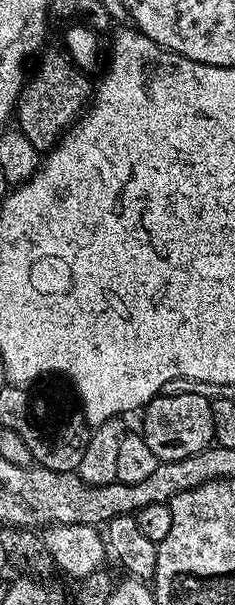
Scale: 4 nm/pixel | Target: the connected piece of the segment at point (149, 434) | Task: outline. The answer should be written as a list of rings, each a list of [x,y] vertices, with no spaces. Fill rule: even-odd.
[[[190,393],[189,395],[160,395],[143,406],[141,432],[145,443],[149,443],[153,455],[157,455],[160,463],[197,455],[197,451],[206,449],[214,442],[211,403],[210,397]]]

